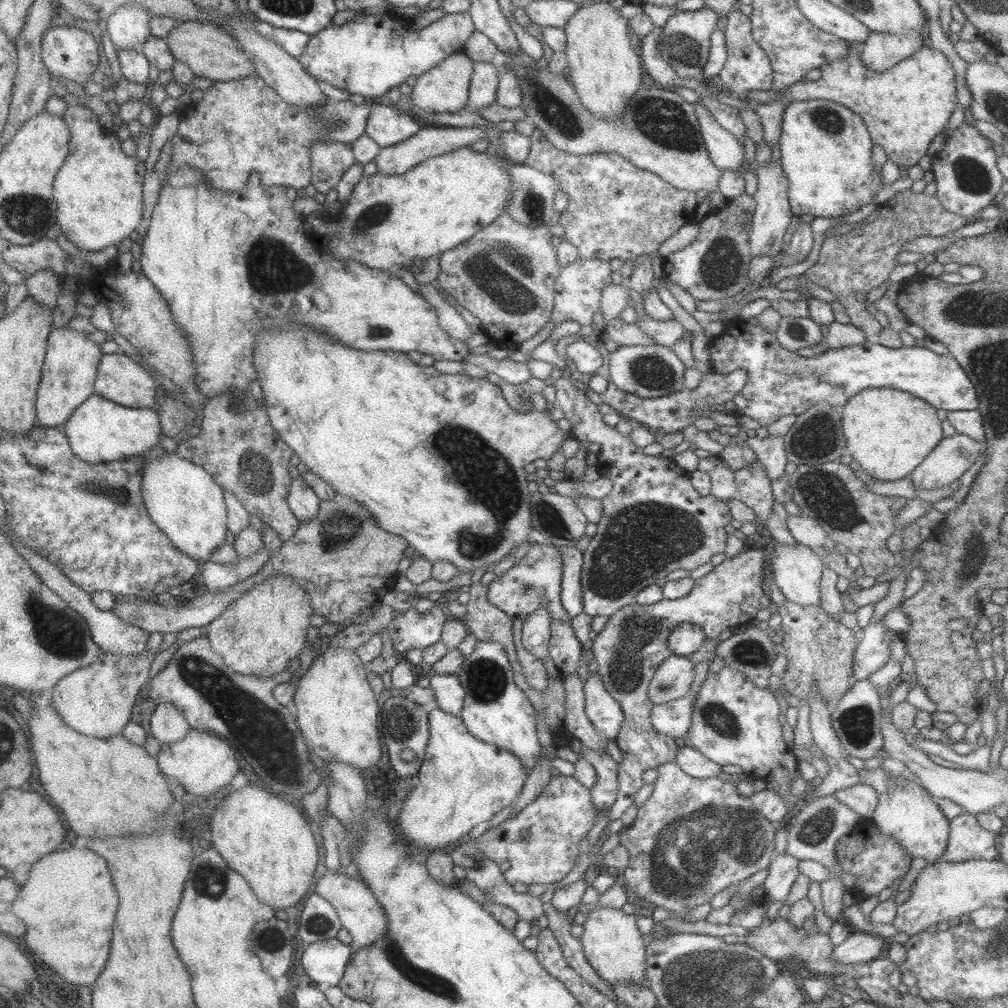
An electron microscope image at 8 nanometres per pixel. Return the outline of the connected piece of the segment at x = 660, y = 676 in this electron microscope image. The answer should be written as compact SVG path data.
M672 655L654 671L648 687L648 698L652 705L678 700L691 692L695 676L696 665L689 657Z

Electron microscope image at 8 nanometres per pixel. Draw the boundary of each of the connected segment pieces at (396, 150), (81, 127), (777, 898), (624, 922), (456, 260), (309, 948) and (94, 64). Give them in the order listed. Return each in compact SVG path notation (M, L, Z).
M444 126L440 128L422 128L402 142L380 149L375 158L376 168L378 168L377 173L384 174L384 176L401 175L429 158L452 152L454 149L468 147L473 142L480 139L487 139L490 142L490 138L486 136L486 130L480 128L480 126L476 126L476 128L454 128Z
M68 105L63 114L63 119L70 129L70 142L68 142L68 156L66 156L58 174L56 174L53 184L53 198L56 203L56 221L58 221L59 230L66 235L66 238L74 243L76 247L81 250L86 250L89 252L98 252L99 250L104 250L109 246L117 246L122 240L128 238L133 238L134 230L138 230L140 221L142 220L143 214L143 180L145 175L145 163L139 161L137 157L128 156L122 152L122 143L118 144L118 135L115 136L104 136L104 132L101 130L100 124L98 124L98 116L89 108L85 108L83 105Z
M788 853L777 854L768 865L768 876L763 882L766 896L771 902L785 904L790 887L796 882L799 875L799 860Z
M593 907L584 922L584 934L579 939L590 967L606 985L612 987L625 983L646 985L647 944L637 928L637 914L628 915L620 909Z
M503 212L492 224L438 258L440 273L437 279L440 286L480 320L482 333L494 347L515 349L540 332L550 320L554 308L554 284L561 271L557 263L555 237L550 229L548 226L525 226Z
M336 937L305 946L300 966L308 983L321 989L337 987L349 962L351 946Z
M79 25L69 26L52 26L44 36L41 42L41 59L52 75L52 83L54 85L64 85L60 81L72 80L83 87L86 81L92 81L92 73L102 69L100 56L98 54L98 42L94 36L79 29Z

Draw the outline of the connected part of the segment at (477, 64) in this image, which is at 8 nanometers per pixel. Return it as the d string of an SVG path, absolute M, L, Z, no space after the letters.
M474 61L474 69L469 85L467 108L474 112L486 107L496 100L499 84L499 72L489 62Z

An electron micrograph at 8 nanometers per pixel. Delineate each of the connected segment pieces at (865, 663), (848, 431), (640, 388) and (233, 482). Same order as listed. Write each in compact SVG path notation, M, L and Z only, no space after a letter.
M883 619L864 627L860 642L854 649L854 665L852 665L854 680L867 679L891 659L891 634L896 632L890 630Z
M868 388L851 396L840 409L841 428L846 440L847 453L860 465L861 470L882 482L893 482L909 477L914 468L917 468L943 440L942 421L937 418L937 409L908 392L893 388Z
M656 344L619 346L610 354L608 370L608 381L629 395L635 395L636 398L660 398L660 396L668 396L685 388L683 382L686 366L670 347Z
M232 387L216 397L209 398L208 404L204 404L200 411L199 421L197 425L200 433L192 438L182 439L175 453L205 468L222 490L230 491L242 507L250 514L258 516L264 524L268 524L278 534L280 540L290 539L300 524L287 504L292 480L288 468L293 451L282 440L279 440L277 433L270 425L264 403L258 402L250 390Z

